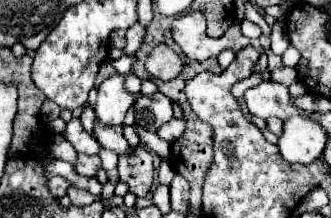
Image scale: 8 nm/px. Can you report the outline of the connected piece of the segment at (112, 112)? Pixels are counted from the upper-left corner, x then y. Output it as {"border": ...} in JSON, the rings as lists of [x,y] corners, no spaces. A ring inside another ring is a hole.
{"border":[[[113,74],[99,86],[99,96],[95,104],[95,114],[101,122],[115,126],[121,124],[127,110],[135,104],[137,96],[125,88],[125,76]]]}

